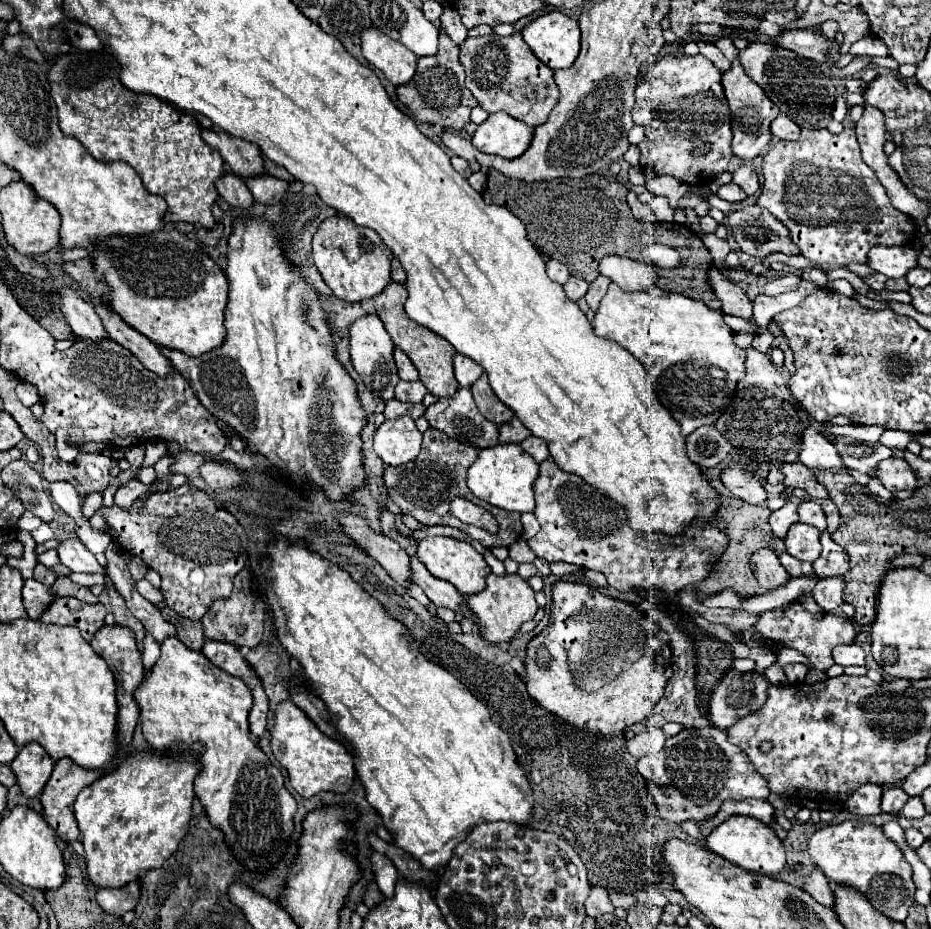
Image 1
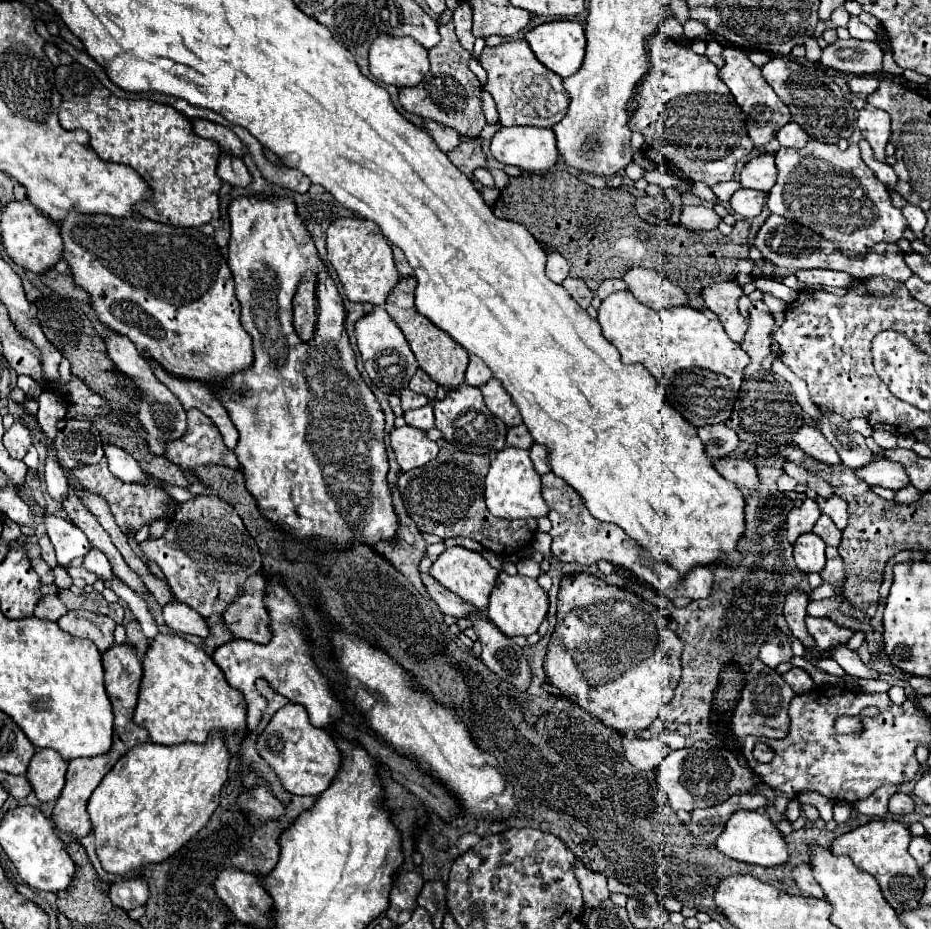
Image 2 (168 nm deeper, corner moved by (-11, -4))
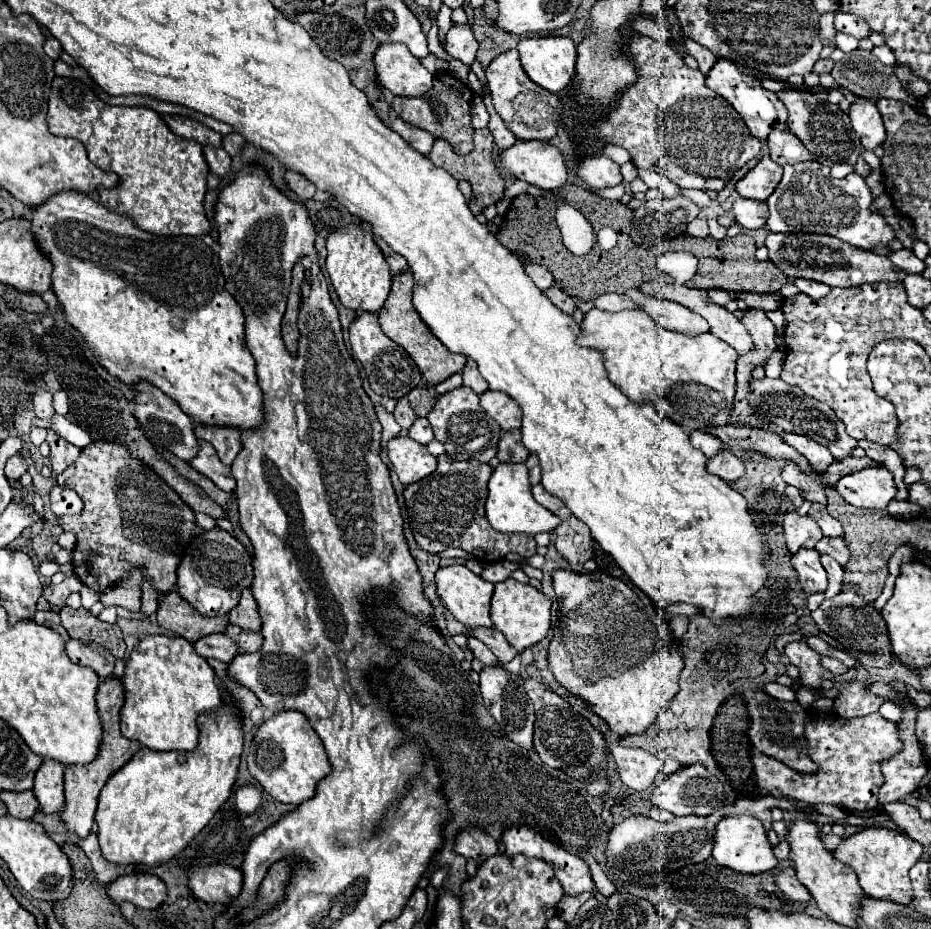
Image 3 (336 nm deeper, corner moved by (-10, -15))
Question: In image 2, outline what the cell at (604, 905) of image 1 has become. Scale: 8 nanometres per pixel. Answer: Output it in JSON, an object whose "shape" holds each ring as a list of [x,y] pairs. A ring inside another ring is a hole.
{"shape":[[[578,861],[576,877],[578,877],[580,887],[582,887],[582,893],[584,893],[584,903],[586,903],[590,909],[594,909],[594,907],[598,907],[602,901],[610,899],[608,881],[606,881],[604,875],[592,873],[590,869],[584,867],[584,863]]]}

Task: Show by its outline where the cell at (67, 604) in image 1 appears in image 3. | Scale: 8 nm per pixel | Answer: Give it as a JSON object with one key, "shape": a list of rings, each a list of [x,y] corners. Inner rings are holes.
{"shape":[[[69,640],[67,644],[67,656],[71,658],[71,662],[79,664],[79,666],[89,666],[95,670],[95,674],[99,676],[99,680],[107,680],[113,672],[113,664],[115,658],[111,656],[111,662],[105,660],[105,656],[109,654],[107,650],[103,650],[103,654],[99,652],[99,648],[95,646],[85,646],[79,640]]]}

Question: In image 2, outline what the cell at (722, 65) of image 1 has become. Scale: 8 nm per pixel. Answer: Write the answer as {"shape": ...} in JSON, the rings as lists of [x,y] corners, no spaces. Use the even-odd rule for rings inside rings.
{"shape":[[[708,41],[708,49],[706,49],[706,57],[718,67],[718,69],[722,69],[722,65],[724,65],[724,61],[722,61],[722,45],[718,43],[718,41]]]}

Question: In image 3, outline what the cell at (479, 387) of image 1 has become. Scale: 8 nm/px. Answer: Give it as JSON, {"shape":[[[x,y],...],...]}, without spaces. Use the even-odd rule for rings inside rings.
{"shape":[[[487,390],[485,394],[481,394],[481,406],[503,430],[521,428],[521,408],[505,392]]]}

